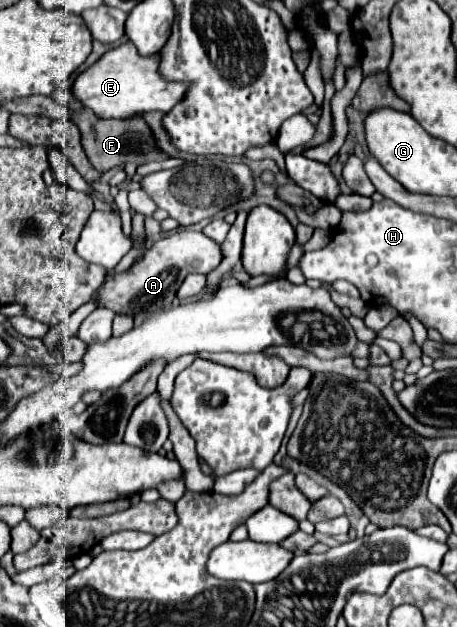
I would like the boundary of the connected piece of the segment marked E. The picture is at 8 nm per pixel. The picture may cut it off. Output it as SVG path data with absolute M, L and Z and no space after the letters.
M122 43L76 77L72 95L100 119L130 119L148 111L168 113L182 99L186 87L182 83L166 83L158 73L158 63L160 55L142 57L130 43Z

